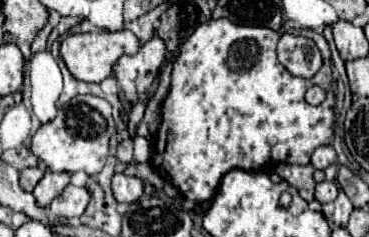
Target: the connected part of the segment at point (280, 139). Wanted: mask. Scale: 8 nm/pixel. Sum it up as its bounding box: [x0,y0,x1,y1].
[151,18,337,204]

